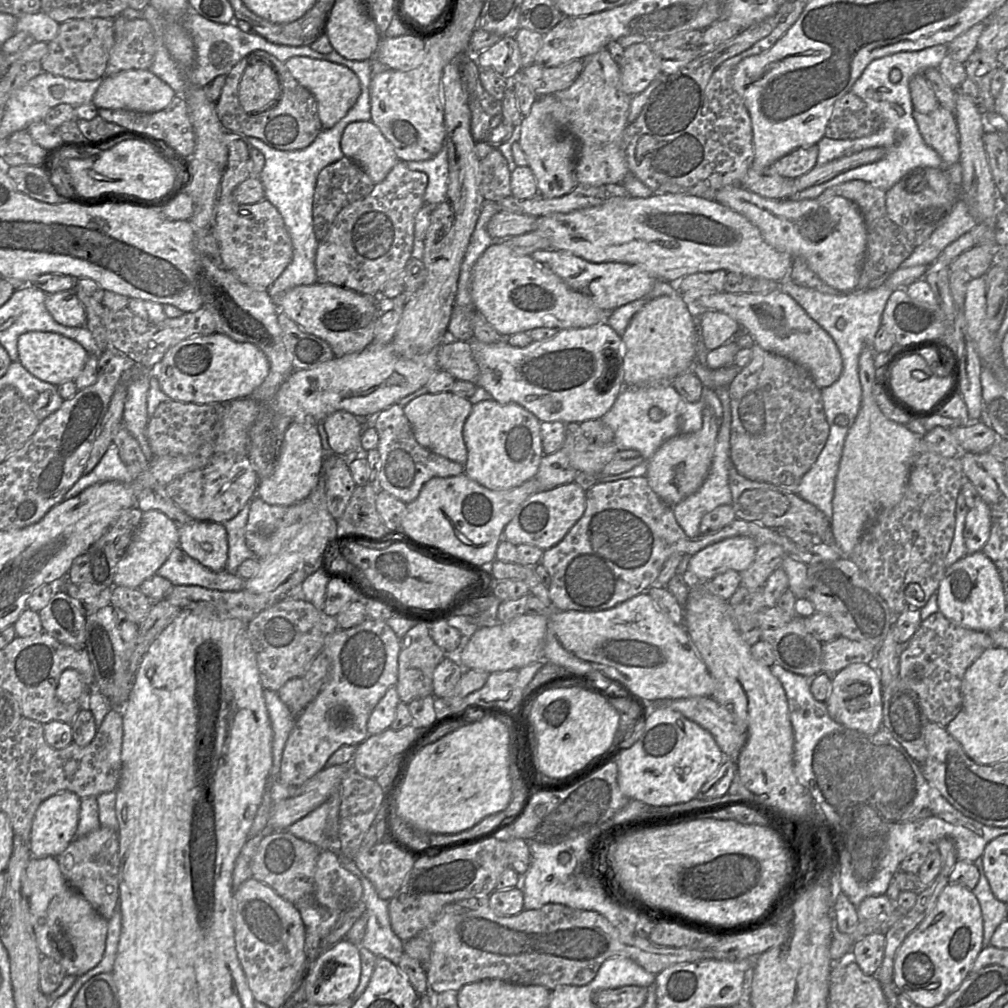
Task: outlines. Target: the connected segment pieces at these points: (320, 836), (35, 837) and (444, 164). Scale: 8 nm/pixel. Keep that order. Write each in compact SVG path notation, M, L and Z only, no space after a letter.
M324 802L308 815L290 825L287 831L302 840L316 845L320 850L337 849L337 838L331 841L325 835L328 813L328 802Z
M60 791L38 807L31 828L32 857L57 858L74 840L79 823L81 798L71 791Z
M445 144L432 158L423 161L408 161L406 166L412 171L427 175L428 181L424 192L426 204L435 207L445 199L448 189L448 152Z

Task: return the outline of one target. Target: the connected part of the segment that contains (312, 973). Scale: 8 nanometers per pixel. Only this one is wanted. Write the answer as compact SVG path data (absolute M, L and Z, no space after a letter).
M343 939L330 948L323 949L320 955L308 962L305 974L306 1001L318 1005L331 1005L343 1001L355 992L361 975L359 949Z

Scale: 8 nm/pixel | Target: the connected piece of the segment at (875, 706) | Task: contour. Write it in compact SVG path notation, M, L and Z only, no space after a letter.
M852 664L832 674L831 689L825 703L830 717L847 728L874 734L882 727L882 686L878 673L868 664Z

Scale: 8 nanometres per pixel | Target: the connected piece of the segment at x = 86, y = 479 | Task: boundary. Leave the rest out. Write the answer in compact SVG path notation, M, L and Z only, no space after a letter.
M114 442L109 446L97 466L90 473L83 474L69 489L65 495L65 499L79 495L86 488L94 484L110 481L133 482L132 475L121 460L118 447Z

